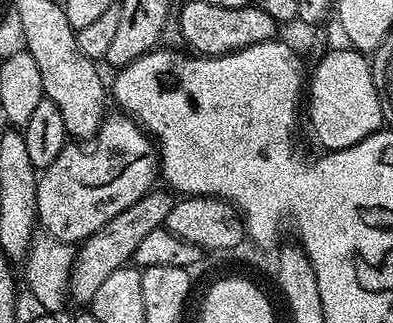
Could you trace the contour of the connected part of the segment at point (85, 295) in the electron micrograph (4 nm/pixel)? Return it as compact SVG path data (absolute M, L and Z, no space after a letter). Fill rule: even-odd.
M153 190L147 192L134 206L126 206L122 214L114 214L106 226L102 226L75 249L76 261L72 263L72 273L68 279L68 295L71 303L76 306L91 305L94 293L101 288L103 280L114 270L125 267L132 260L134 250L138 250L138 242L150 234L150 230L167 225L168 215L174 203L171 191Z

